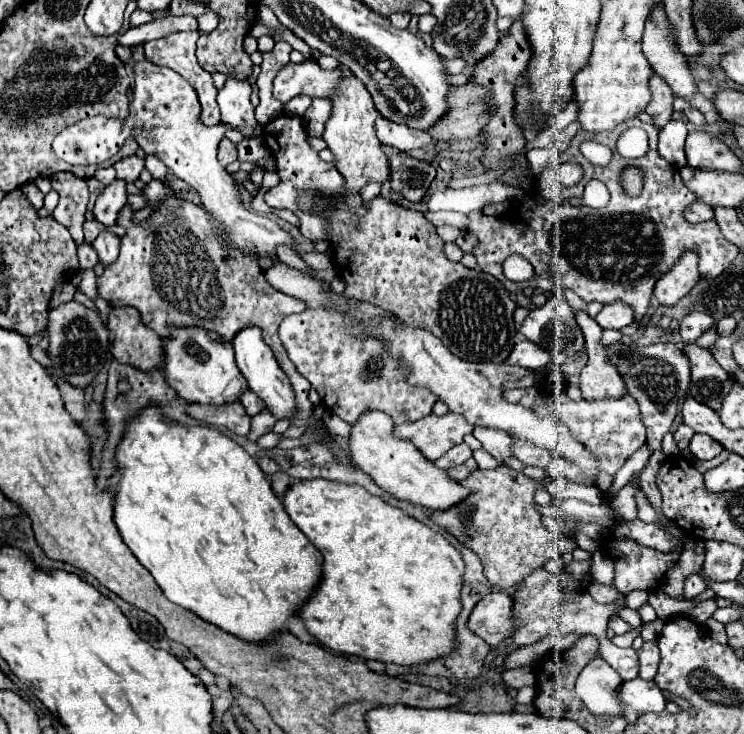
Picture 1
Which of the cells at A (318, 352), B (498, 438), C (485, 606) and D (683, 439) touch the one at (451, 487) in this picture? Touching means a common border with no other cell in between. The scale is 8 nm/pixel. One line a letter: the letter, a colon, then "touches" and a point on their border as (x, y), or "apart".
A: touches (377, 410)
B: apart
C: apart
D: apart

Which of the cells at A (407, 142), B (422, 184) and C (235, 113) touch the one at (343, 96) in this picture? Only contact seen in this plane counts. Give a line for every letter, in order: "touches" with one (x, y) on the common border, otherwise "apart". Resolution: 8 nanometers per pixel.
A: touches (375, 131)
B: touches (387, 159)
C: apart

